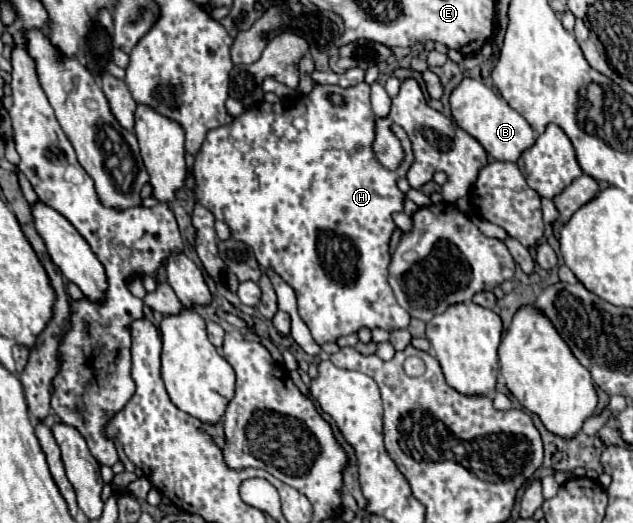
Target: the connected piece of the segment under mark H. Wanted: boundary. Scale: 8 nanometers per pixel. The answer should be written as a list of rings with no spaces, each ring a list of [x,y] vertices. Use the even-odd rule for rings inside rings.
[[[366,82],[356,84],[352,88],[340,88],[340,86],[320,86],[314,84],[312,94],[308,96],[294,96],[294,98],[286,98],[280,100],[278,104],[270,104],[270,102],[262,102],[246,112],[242,112],[240,116],[236,116],[230,124],[218,126],[214,130],[210,130],[196,154],[196,162],[194,162],[194,178],[196,178],[196,200],[208,208],[216,220],[222,220],[230,226],[232,230],[232,238],[248,244],[254,254],[258,264],[262,266],[262,270],[266,268],[274,268],[296,292],[298,298],[298,314],[300,318],[306,322],[308,330],[312,332],[312,338],[316,340],[316,344],[326,344],[326,342],[336,342],[340,336],[348,336],[358,332],[360,328],[384,328],[384,330],[394,330],[394,328],[406,328],[410,322],[410,314],[396,302],[392,288],[388,284],[388,264],[390,264],[390,252],[388,252],[388,244],[390,244],[390,236],[394,232],[394,222],[392,222],[392,214],[394,212],[402,212],[402,202],[404,202],[404,194],[398,190],[396,186],[396,178],[398,176],[406,176],[406,170],[412,166],[414,162],[414,154],[410,148],[410,140],[406,136],[406,132],[396,126],[396,136],[402,142],[404,148],[404,160],[402,166],[398,166],[396,170],[388,170],[384,168],[374,150],[372,150],[372,142],[376,138],[376,118],[374,112],[370,108],[370,86]],[[330,94],[342,94],[346,98],[346,106],[334,106],[330,102]]]

